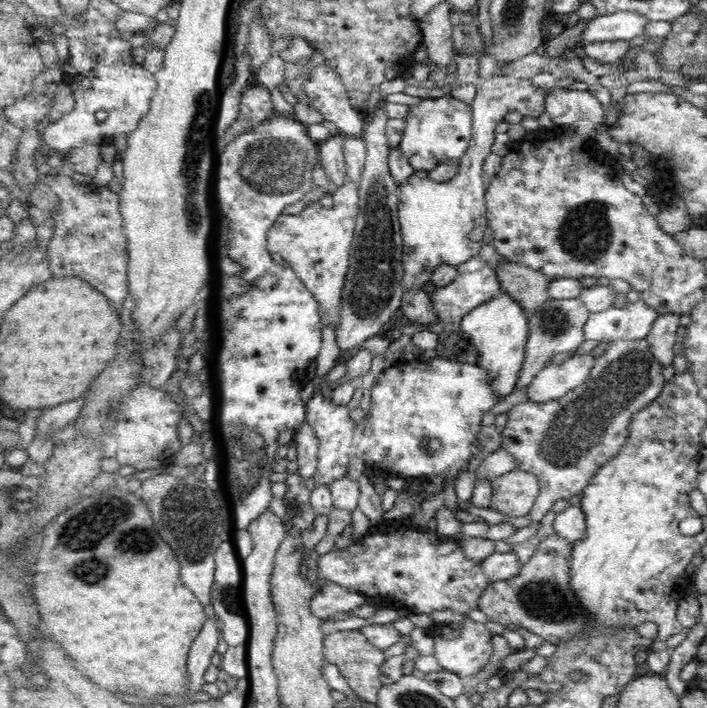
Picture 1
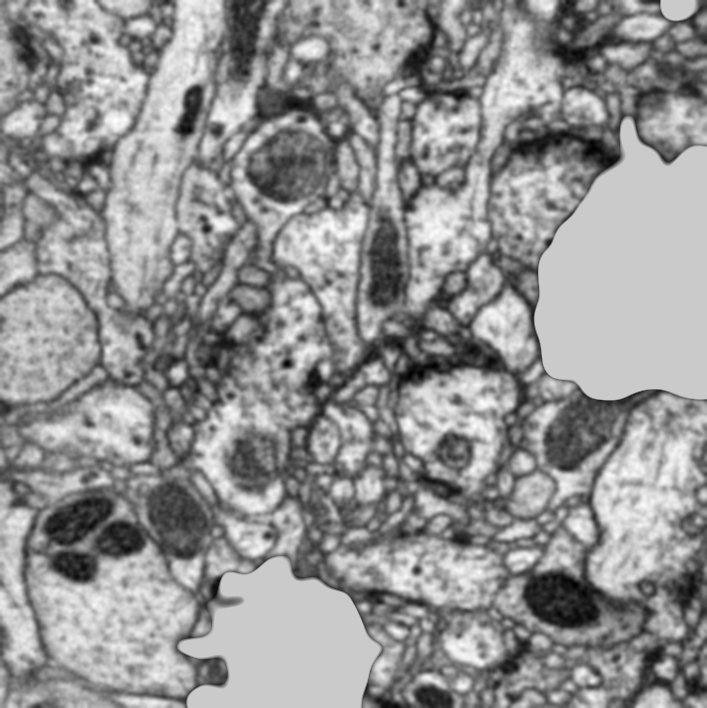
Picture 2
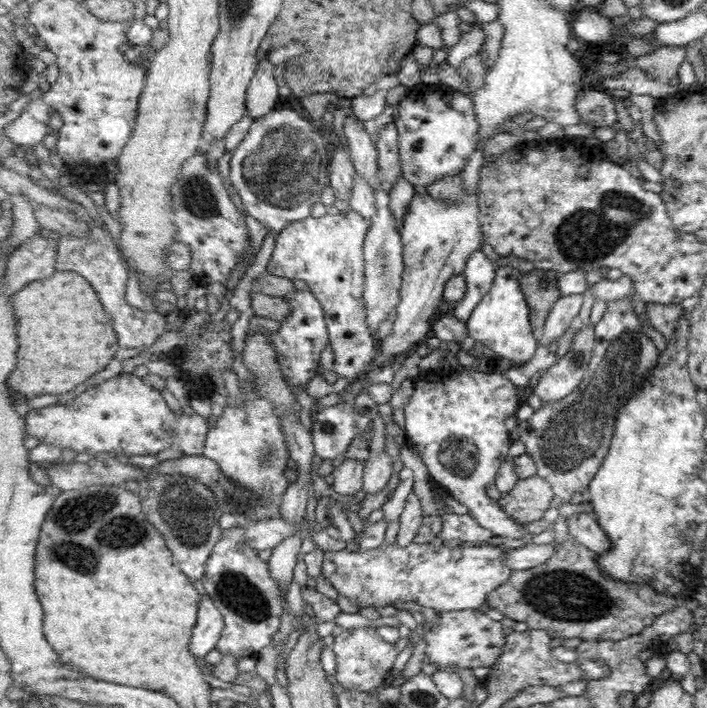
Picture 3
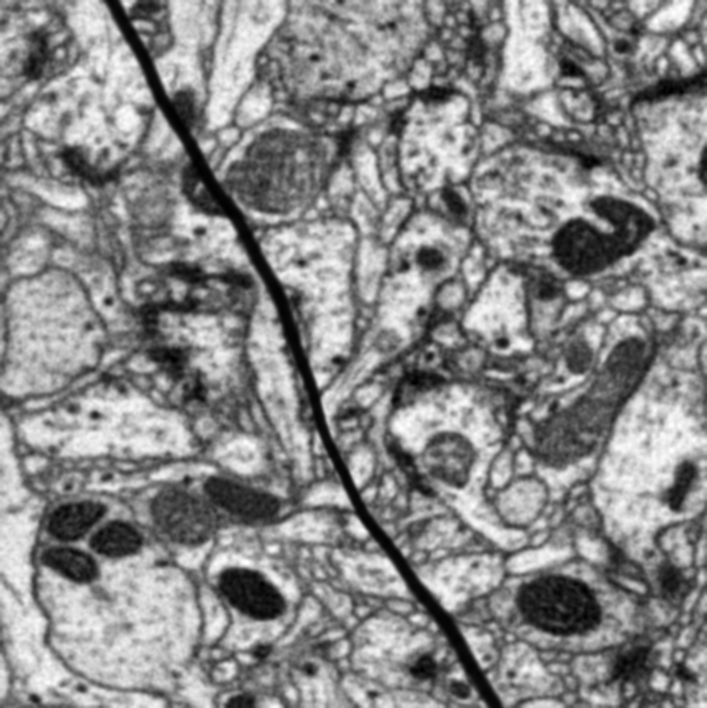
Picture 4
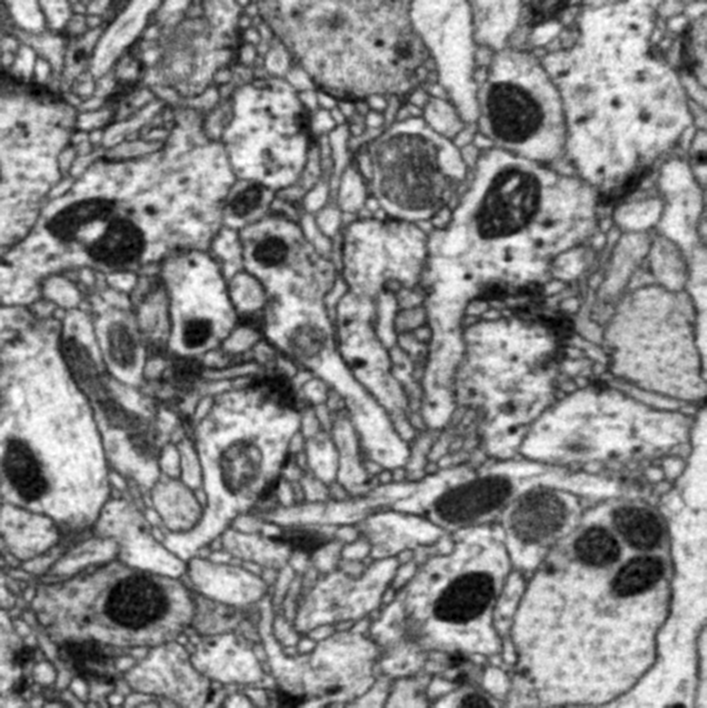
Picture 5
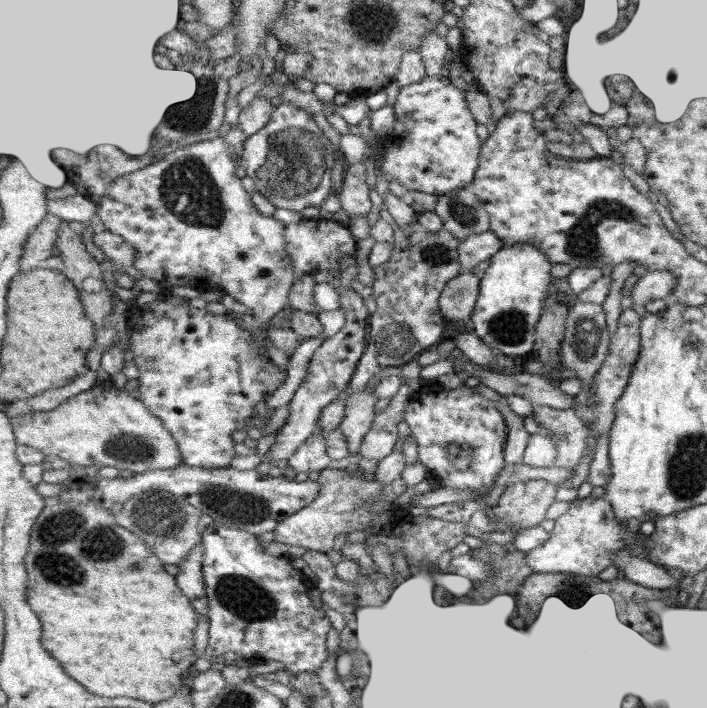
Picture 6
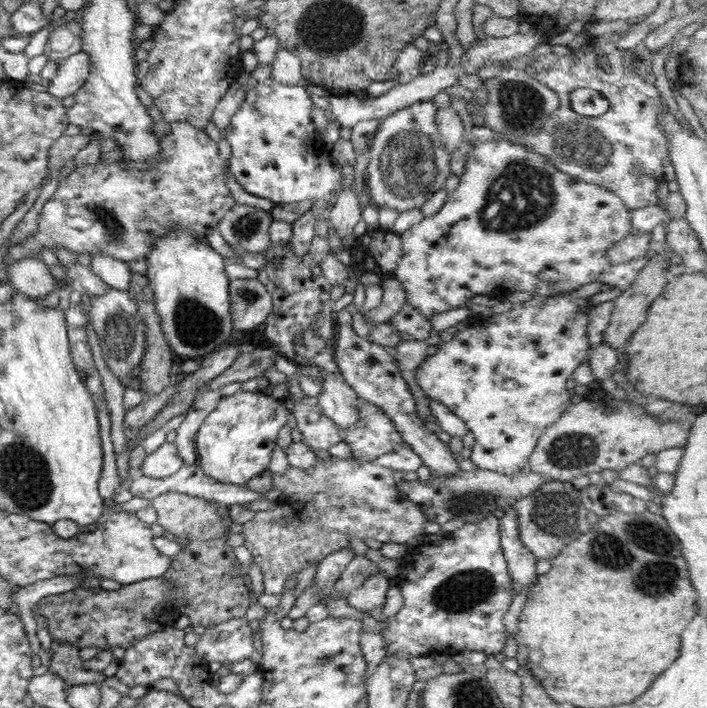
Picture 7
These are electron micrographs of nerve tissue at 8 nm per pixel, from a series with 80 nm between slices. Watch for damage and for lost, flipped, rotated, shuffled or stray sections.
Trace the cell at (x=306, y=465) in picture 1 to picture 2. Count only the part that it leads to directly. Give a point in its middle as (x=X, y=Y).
(x=324, y=437)

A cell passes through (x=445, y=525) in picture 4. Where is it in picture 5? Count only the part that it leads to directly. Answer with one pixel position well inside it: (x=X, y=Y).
(x=274, y=553)

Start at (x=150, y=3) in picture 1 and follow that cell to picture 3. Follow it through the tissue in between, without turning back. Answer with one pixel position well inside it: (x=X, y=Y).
(x=111, y=9)

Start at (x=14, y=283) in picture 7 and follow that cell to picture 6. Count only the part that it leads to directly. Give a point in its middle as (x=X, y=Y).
(x=655, y=285)

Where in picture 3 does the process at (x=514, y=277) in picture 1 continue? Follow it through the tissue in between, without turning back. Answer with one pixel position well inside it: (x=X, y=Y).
(x=542, y=288)

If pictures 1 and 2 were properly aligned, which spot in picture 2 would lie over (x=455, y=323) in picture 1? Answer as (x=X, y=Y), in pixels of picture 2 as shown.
(x=469, y=328)

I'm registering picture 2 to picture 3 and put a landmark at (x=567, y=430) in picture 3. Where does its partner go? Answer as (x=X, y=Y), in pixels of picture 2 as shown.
(x=571, y=425)

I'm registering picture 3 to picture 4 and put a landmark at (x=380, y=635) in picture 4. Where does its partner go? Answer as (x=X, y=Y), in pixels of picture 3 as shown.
(x=356, y=646)

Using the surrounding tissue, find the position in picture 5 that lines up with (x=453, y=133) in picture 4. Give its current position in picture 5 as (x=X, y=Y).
(x=248, y=126)

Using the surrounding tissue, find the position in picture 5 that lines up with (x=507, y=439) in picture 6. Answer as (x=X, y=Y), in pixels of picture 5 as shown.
(x=194, y=446)

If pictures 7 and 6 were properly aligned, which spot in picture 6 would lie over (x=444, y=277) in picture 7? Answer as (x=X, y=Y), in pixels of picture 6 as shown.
(x=253, y=270)

